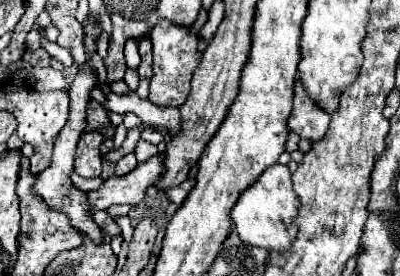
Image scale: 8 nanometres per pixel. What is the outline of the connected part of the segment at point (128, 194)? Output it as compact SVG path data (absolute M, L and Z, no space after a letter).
M159 156L137 164L135 170L131 170L127 176L111 176L103 182L99 190L87 192L87 202L91 206L91 216L99 210L107 210L113 204L129 204L137 206L147 188L157 182L163 174L163 162Z

